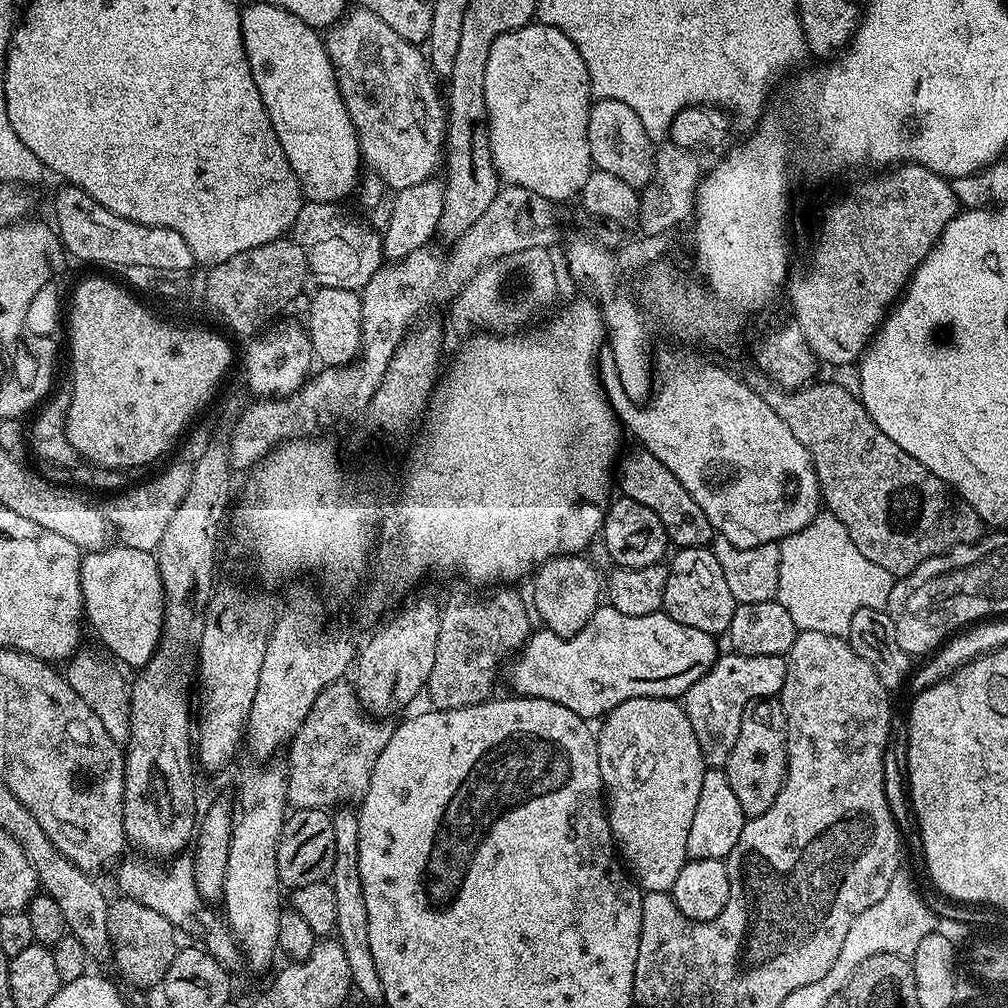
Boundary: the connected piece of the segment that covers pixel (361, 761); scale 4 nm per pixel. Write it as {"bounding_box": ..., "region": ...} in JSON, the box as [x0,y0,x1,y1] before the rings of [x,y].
{"bounding_box":[287,683,393,810],"region":[[[344,683],[328,684],[320,691],[318,698],[314,698],[314,706],[310,706],[310,714],[306,714],[292,743],[287,745],[288,802],[293,809],[332,810],[337,806],[351,805],[348,804],[351,800],[359,801],[370,786],[370,774],[374,774],[374,762],[378,762],[378,754],[382,754],[382,750],[386,750],[386,742],[390,742],[393,725],[387,719],[367,715],[360,707],[355,687],[351,683]]]}

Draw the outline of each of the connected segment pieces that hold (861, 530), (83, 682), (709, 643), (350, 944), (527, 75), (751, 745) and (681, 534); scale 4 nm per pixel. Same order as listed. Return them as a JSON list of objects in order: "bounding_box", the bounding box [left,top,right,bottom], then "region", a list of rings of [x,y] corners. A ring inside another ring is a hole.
[{"bounding_box":[743,370,986,578],"region":[[[752,370],[749,376],[743,377],[743,381],[746,386],[750,386],[750,390],[754,390],[754,394],[758,394],[758,398],[762,398],[762,402],[766,402],[766,406],[770,406],[770,410],[774,410],[774,414],[778,414],[778,418],[782,418],[782,422],[786,422],[786,426],[793,432],[794,438],[798,438],[798,442],[802,442],[802,446],[806,446],[820,483],[820,499],[823,507],[832,512],[834,518],[838,518],[838,522],[842,522],[842,526],[846,526],[854,546],[858,546],[860,553],[864,557],[870,558],[870,562],[874,562],[874,566],[882,566],[882,570],[889,572],[893,578],[911,576],[916,568],[922,566],[922,562],[926,562],[931,556],[941,556],[943,552],[957,548],[959,544],[974,544],[985,535],[986,525],[980,515],[970,505],[957,502],[948,485],[940,481],[930,470],[926,470],[926,466],[922,466],[922,462],[918,462],[918,458],[906,454],[906,450],[902,450],[902,446],[898,446],[898,442],[886,438],[886,434],[882,434],[882,430],[878,430],[878,426],[864,409],[864,404],[855,391],[847,392],[840,384],[815,384],[816,382],[809,382],[803,388],[785,390],[776,387],[776,383],[765,372],[759,370]]]},{"bounding_box":[64,642,132,746],"region":[[[99,642],[85,643],[69,659],[64,673],[70,686],[97,714],[106,729],[106,734],[121,746],[129,740],[129,714],[132,705],[132,685],[129,669],[117,661],[116,655]]]},{"bounding_box":[511,606,718,722],"region":[[[600,606],[597,607],[596,612],[590,618],[590,622],[586,622],[586,626],[582,626],[582,630],[578,630],[578,634],[573,636],[559,636],[547,630],[533,631],[528,637],[528,643],[524,645],[519,655],[511,661],[511,664],[513,663],[511,691],[517,696],[542,698],[554,702],[558,706],[566,706],[566,710],[574,710],[574,714],[592,722],[595,721],[595,716],[597,718],[603,717],[605,714],[612,712],[622,702],[630,702],[630,698],[676,700],[683,697],[688,688],[694,686],[694,682],[698,682],[698,678],[702,678],[702,674],[706,674],[710,670],[710,666],[716,661],[718,655],[716,643],[718,643],[717,637],[706,634],[706,630],[694,630],[694,626],[682,626],[682,622],[674,622],[674,618],[670,618],[668,613],[663,610],[645,616],[631,616],[630,614],[622,614],[622,610],[614,610],[611,606]]]},{"bounding_box":[330,810,383,1001],"region":[[[340,810],[332,816],[336,861],[332,867],[330,883],[338,906],[335,939],[339,940],[350,965],[352,987],[368,1000],[383,1001],[382,978],[378,978],[378,966],[374,966],[374,953],[370,950],[370,930],[366,918],[366,898],[362,894],[362,876],[358,874],[358,815],[352,810]]]},{"bounding_box":[484,22,594,202],"region":[[[539,22],[494,38],[486,58],[484,97],[490,154],[501,181],[534,190],[534,194],[542,194],[542,198],[553,202],[575,201],[594,169],[588,141],[588,123],[594,100],[586,62],[582,62],[582,54],[578,54],[574,42],[570,42],[562,30]]]},{"bounding_box":[723,712,788,818],"region":[[[754,712],[745,715],[738,730],[738,742],[734,742],[734,750],[730,750],[730,758],[723,767],[726,778],[730,778],[734,795],[748,818],[760,816],[774,806],[774,798],[778,798],[788,773],[788,738],[783,727],[777,721],[775,724],[767,720],[762,713]]]},{"bounding_box":[618,450,714,549],"region":[[[637,450],[626,456],[618,464],[619,491],[634,498],[634,502],[642,502],[642,506],[650,506],[650,510],[658,514],[669,541],[677,549],[711,545],[714,539],[713,526],[706,518],[702,506],[698,506],[698,502],[686,494],[686,486],[682,486],[682,482],[678,482],[678,478],[674,478],[674,474],[670,474],[670,470],[666,470],[666,466],[654,458],[654,454]]]}]

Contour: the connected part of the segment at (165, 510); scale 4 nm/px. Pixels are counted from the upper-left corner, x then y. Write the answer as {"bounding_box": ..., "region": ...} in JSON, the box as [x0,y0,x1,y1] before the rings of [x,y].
{"bounding_box":[106,463,191,553],"region":[[[187,463],[172,464],[149,484],[137,483],[131,490],[123,493],[125,496],[118,497],[109,508],[106,508],[109,523],[119,538],[121,536],[124,539],[121,540],[123,547],[155,553],[156,547],[162,542],[162,534],[166,534],[170,518],[174,518],[174,512],[178,510],[178,506],[182,506],[182,498],[186,498],[191,473],[191,467]]]}

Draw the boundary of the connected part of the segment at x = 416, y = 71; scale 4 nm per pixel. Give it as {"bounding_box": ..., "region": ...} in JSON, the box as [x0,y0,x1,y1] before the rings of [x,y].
{"bounding_box":[324,6,446,192],"region":[[[356,6],[327,29],[324,49],[336,72],[336,81],[346,102],[350,122],[356,131],[360,154],[365,165],[384,181],[389,189],[401,192],[406,186],[418,186],[433,179],[442,164],[442,149],[446,131],[446,108],[442,96],[436,93],[437,81],[428,67],[425,53],[409,40],[404,40],[378,14]]]}

